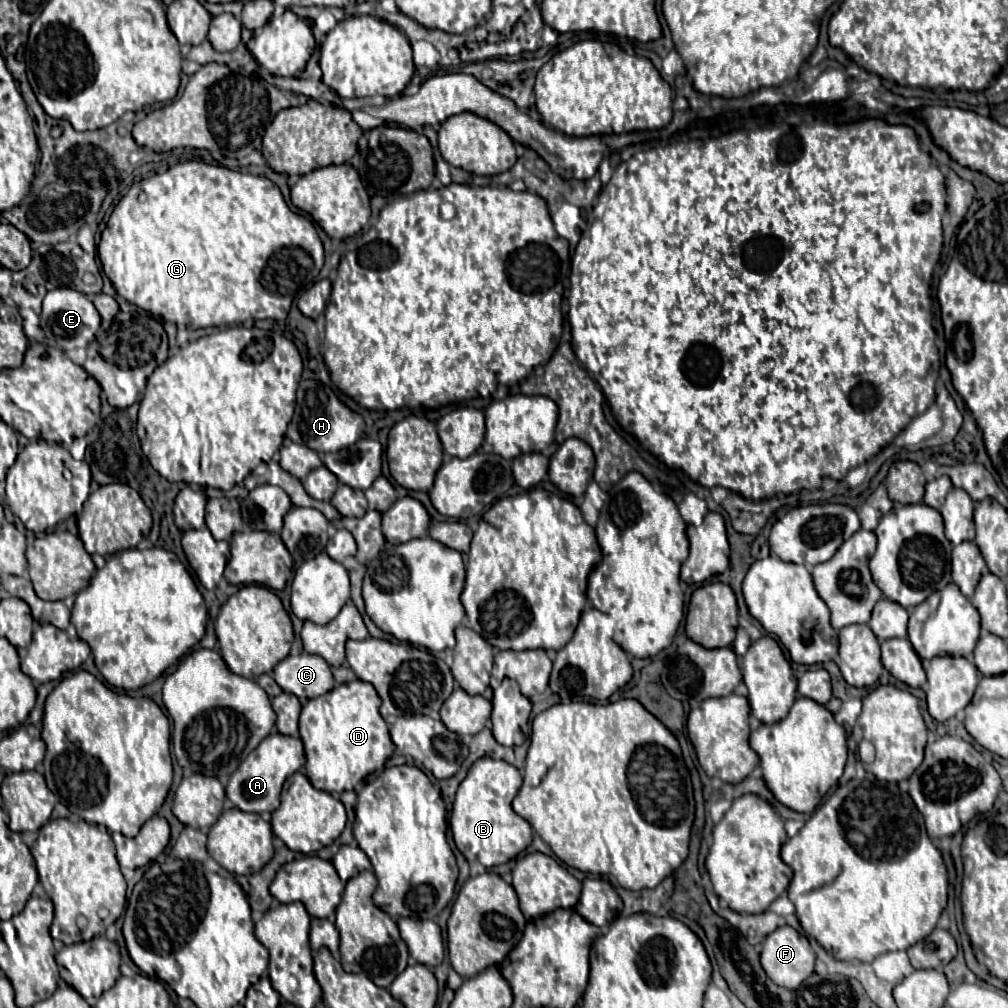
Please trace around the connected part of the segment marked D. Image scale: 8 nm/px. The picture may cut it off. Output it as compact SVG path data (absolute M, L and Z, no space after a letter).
M354 679L350 683L338 685L326 695L320 695L316 699L310 699L302 707L302 715L299 718L299 736L304 743L304 755L306 755L306 777L316 789L324 789L326 793L342 793L346 789L354 789L362 779L366 779L370 773L384 767L384 763L394 753L394 743L388 733L388 725L378 713L380 709L380 697L376 689L360 679Z

